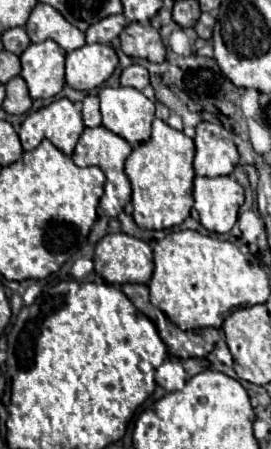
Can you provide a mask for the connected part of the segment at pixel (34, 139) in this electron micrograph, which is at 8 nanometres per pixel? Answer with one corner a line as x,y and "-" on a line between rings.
58,99
48,107
30,113
20,125
18,135
24,151
32,151
42,139
48,139
62,153
72,155
82,131
84,123
80,109
68,99

